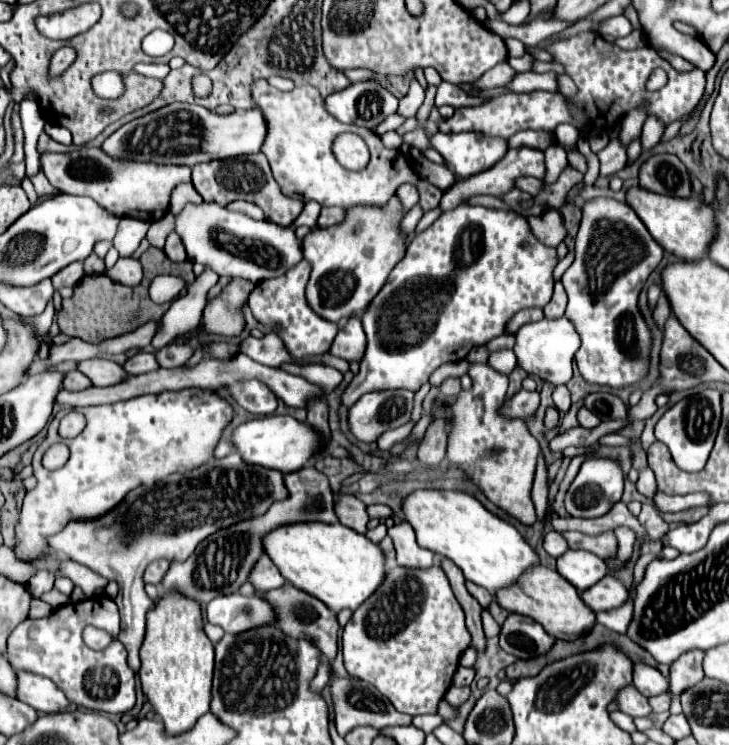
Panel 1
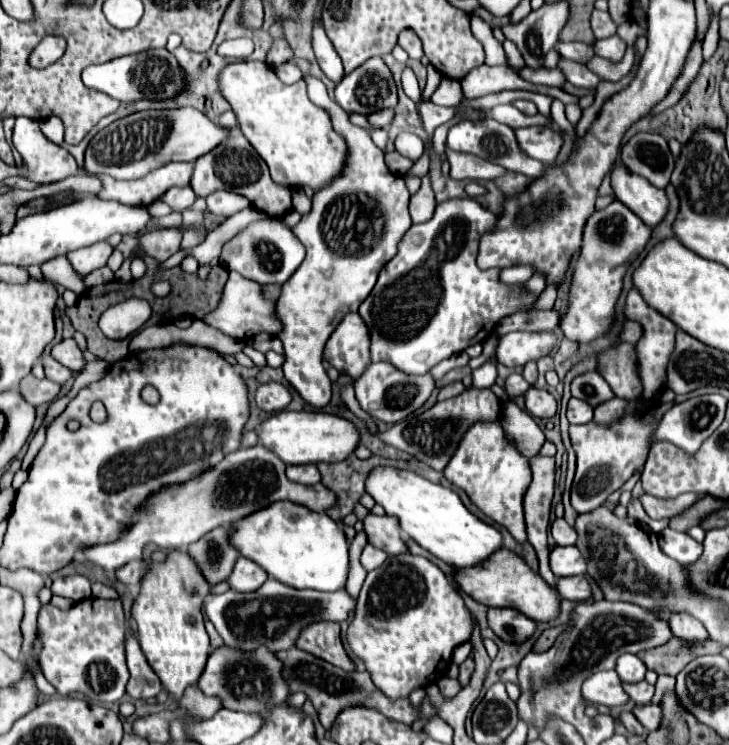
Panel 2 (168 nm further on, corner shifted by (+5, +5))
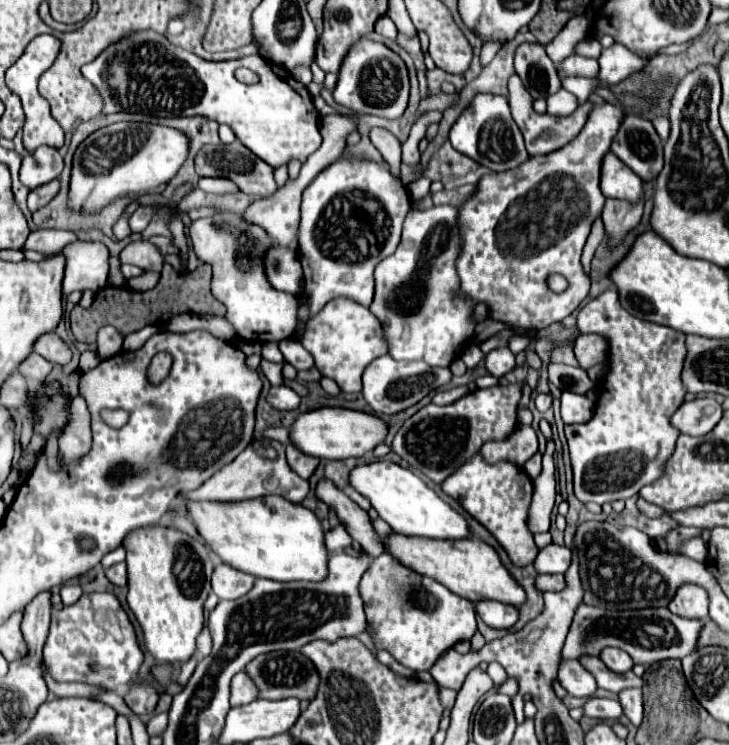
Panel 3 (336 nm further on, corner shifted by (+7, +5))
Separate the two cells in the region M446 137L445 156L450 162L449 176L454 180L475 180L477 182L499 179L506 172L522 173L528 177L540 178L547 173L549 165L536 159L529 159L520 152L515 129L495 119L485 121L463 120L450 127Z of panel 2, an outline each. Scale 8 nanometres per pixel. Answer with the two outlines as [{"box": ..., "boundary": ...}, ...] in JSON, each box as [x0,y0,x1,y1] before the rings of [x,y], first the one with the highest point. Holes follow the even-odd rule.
[{"box":[446,119,549,178],"boundary":[[[495,119],[485,121],[463,120],[450,127],[446,137],[446,150],[457,151],[457,153],[468,153],[482,159],[487,159],[495,165],[507,169],[507,172],[522,173],[528,177],[540,178],[547,173],[549,165],[536,159],[529,159],[524,152],[520,152],[519,144],[515,136],[515,129]]]},{"box":[444,150,507,181],"boundary":[[[446,150],[445,153],[444,158],[450,162],[449,176],[454,180],[492,181],[499,179],[507,172],[504,167],[476,155],[457,153],[452,150]]]}]

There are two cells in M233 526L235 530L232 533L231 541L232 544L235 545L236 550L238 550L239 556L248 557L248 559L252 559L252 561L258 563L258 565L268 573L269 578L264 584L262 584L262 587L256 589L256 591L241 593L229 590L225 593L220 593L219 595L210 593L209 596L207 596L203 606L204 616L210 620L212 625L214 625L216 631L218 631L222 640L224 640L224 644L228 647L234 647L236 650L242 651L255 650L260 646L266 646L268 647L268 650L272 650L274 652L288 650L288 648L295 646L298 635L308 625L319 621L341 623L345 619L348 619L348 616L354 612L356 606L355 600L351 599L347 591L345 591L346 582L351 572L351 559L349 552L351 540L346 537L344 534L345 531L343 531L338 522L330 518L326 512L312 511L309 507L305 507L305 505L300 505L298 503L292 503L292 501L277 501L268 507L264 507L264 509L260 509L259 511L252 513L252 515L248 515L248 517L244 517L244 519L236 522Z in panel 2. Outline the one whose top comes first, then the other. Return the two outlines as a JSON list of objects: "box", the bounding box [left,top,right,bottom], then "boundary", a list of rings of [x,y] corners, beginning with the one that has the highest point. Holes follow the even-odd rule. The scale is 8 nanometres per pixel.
[{"box":[232,501,351,592],"boundary":[[[277,501],[233,525],[232,544],[239,556],[258,563],[269,578],[296,589],[334,592],[345,589],[351,572],[351,540],[326,512],[312,511],[292,501]]]},{"box":[203,578,355,652],"boundary":[[[268,578],[262,587],[249,593],[234,590],[219,595],[210,593],[203,610],[205,618],[214,625],[228,647],[251,651],[266,646],[268,650],[278,652],[295,646],[298,635],[308,625],[319,621],[341,623],[354,612],[355,606],[355,600],[349,597],[345,589],[334,592],[296,589]]]}]

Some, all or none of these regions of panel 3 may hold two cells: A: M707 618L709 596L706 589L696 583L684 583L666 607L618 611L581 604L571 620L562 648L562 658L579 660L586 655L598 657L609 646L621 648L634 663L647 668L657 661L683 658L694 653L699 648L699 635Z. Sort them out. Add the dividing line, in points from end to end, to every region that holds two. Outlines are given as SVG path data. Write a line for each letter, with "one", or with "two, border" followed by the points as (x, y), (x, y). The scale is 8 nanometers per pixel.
A: two, border (668, 606), (676, 614), (692, 618), (702, 618), (704, 620)

